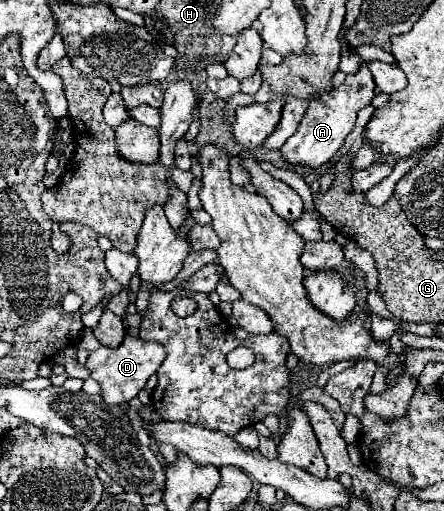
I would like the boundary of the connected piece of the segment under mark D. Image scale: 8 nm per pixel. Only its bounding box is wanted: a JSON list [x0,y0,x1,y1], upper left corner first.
[85,334,165,406]

